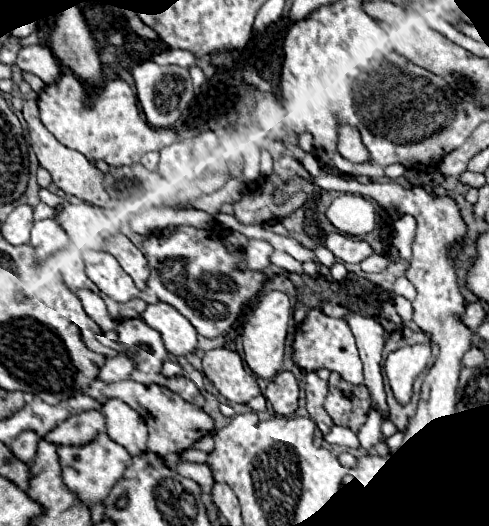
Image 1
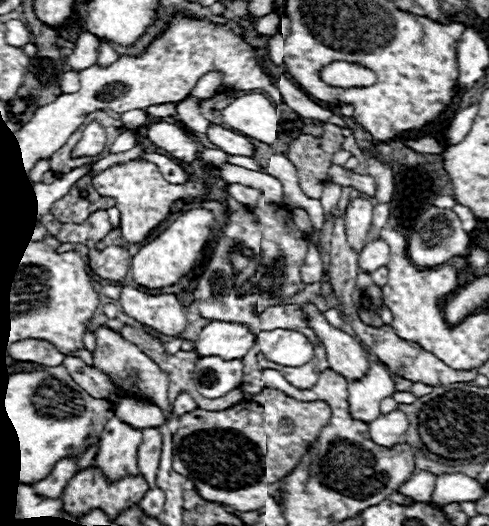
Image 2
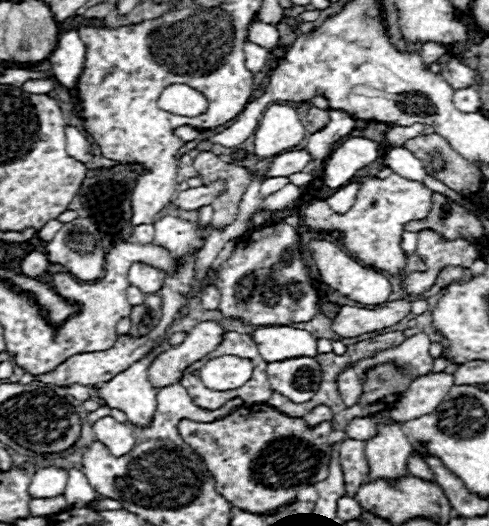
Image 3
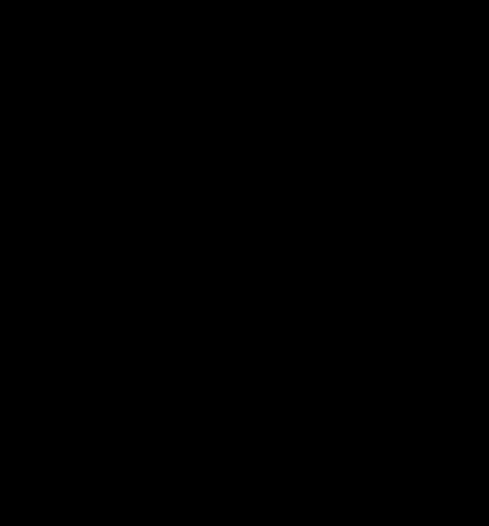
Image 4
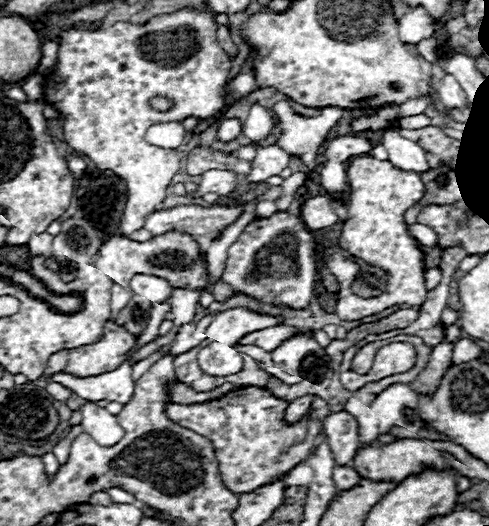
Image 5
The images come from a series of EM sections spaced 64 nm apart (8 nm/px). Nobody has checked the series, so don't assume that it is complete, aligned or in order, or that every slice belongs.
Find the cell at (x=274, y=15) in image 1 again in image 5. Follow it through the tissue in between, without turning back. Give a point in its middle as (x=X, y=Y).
(x=76, y=166)

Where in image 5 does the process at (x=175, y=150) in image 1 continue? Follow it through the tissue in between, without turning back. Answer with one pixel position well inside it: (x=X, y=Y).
(x=154, y=291)

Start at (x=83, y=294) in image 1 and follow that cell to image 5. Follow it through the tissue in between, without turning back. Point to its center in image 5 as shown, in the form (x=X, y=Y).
(x=171, y=471)

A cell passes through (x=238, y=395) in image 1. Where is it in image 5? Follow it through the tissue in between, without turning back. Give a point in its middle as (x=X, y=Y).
(x=374, y=231)

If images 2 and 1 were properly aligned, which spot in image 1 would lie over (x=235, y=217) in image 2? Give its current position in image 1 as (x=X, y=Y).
(x=266, y=273)

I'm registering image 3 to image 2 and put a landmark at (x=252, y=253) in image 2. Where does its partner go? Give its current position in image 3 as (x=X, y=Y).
(x=268, y=267)

